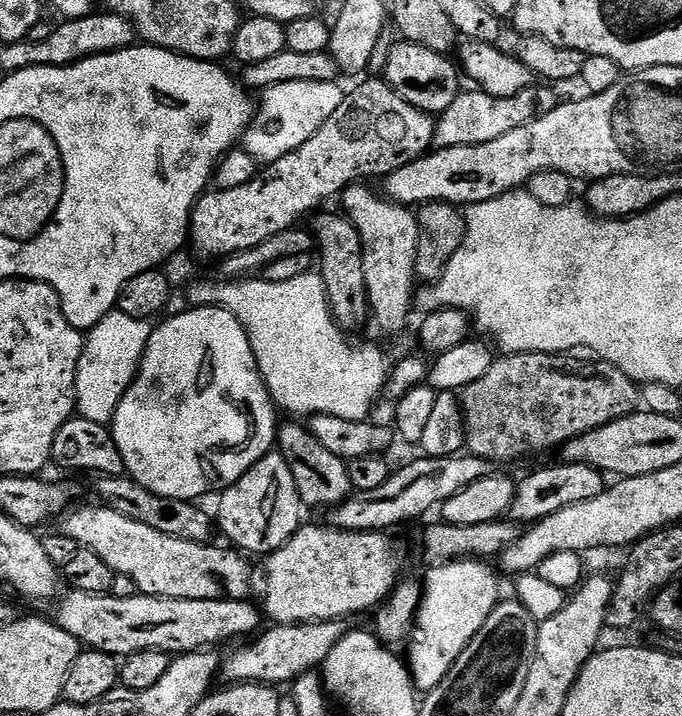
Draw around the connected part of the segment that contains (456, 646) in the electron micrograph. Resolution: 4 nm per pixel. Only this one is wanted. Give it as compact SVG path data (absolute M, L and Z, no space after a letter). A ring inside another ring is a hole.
M480 558L445 560L432 566L428 577L423 577L420 608L416 611L416 623L412 630L410 643L407 645L407 648L409 647L408 656L406 655L408 671L412 673L412 683L421 693L433 692L442 682L442 678L450 674L450 666L458 662L462 650L466 650L474 634L482 630L482 622L490 618L490 614L500 603L502 593L500 593L500 580L496 577L497 569L495 567L492 569L488 564L491 563Z

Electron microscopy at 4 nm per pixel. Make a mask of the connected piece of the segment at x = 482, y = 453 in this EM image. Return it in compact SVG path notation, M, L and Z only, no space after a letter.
M510 352L493 359L490 370L486 370L478 382L470 382L470 386L462 390L464 442L467 451L489 462L520 460L535 452L559 449L566 441L578 438L590 430L598 430L641 407L641 389L636 381L622 374L618 366L599 358L579 360L578 357L576 354L559 352Z

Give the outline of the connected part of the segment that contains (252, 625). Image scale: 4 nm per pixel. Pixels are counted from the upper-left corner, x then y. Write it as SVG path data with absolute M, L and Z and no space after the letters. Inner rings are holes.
M68 590L59 600L60 605L54 615L56 625L79 640L81 645L109 652L117 658L127 658L133 652L142 650L158 650L169 654L212 650L220 646L216 644L236 640L239 636L251 637L262 628L261 609L257 605L255 608L251 599L175 600L139 594L134 598L126 598L123 594L95 596Z

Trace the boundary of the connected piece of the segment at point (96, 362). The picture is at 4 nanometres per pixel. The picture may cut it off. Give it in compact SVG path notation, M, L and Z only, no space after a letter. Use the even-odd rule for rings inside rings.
M113 310L107 312L87 333L76 371L76 412L82 418L111 425L118 402L122 402L140 368L153 327L152 320L130 318L130 314Z

